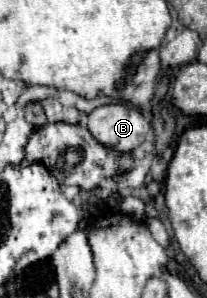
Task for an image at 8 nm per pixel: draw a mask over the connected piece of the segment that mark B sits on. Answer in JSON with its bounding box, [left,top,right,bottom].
[88,103,152,153]

